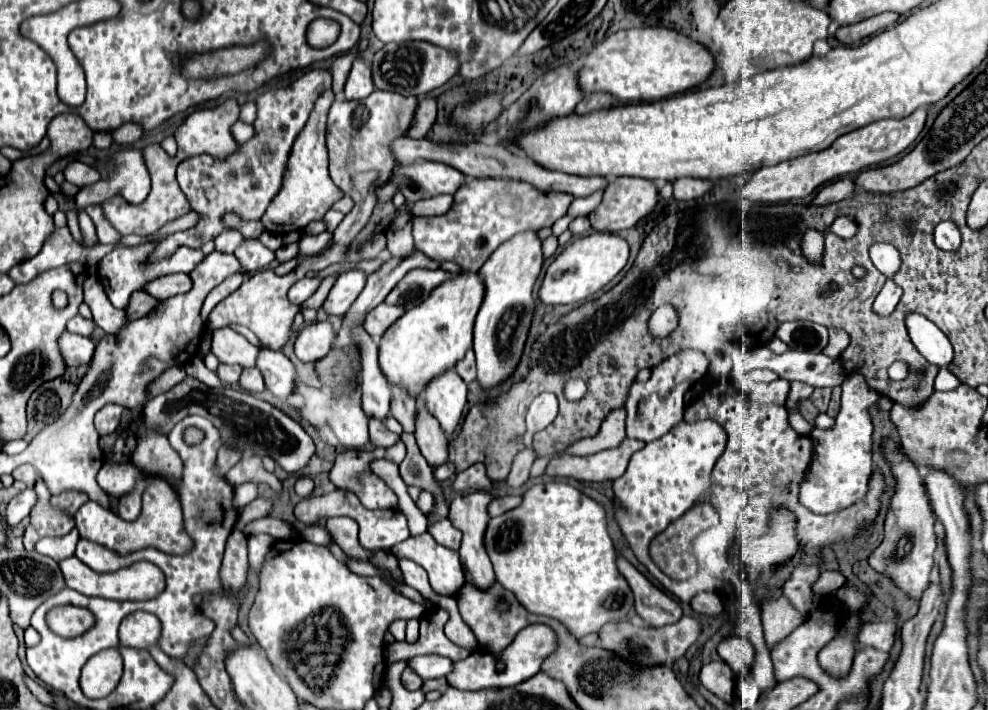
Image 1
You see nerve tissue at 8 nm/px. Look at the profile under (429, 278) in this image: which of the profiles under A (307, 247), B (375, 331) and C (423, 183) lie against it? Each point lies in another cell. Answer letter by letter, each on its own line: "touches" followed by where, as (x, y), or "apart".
A: apart
B: touches (395, 305)
C: apart

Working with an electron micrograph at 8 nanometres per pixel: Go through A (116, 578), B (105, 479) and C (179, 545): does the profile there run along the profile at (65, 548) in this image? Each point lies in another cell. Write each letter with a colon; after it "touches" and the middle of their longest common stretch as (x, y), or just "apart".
A: touches (66, 557)
B: apart
C: touches (77, 531)

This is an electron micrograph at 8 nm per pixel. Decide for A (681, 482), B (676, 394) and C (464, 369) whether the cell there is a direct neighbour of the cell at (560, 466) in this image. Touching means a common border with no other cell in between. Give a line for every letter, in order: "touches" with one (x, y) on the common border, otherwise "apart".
A: touches (628, 463)
B: touches (635, 439)
C: apart

